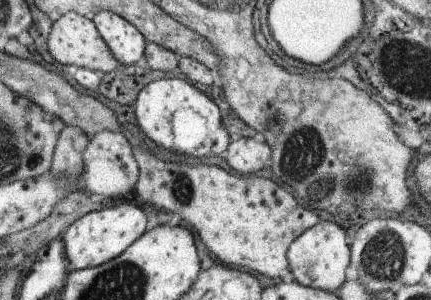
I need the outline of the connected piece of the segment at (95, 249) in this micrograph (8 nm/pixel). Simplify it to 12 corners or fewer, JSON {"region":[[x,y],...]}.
{"region":[[132,199],[104,204],[63,234],[70,267],[118,258],[146,232]]}

